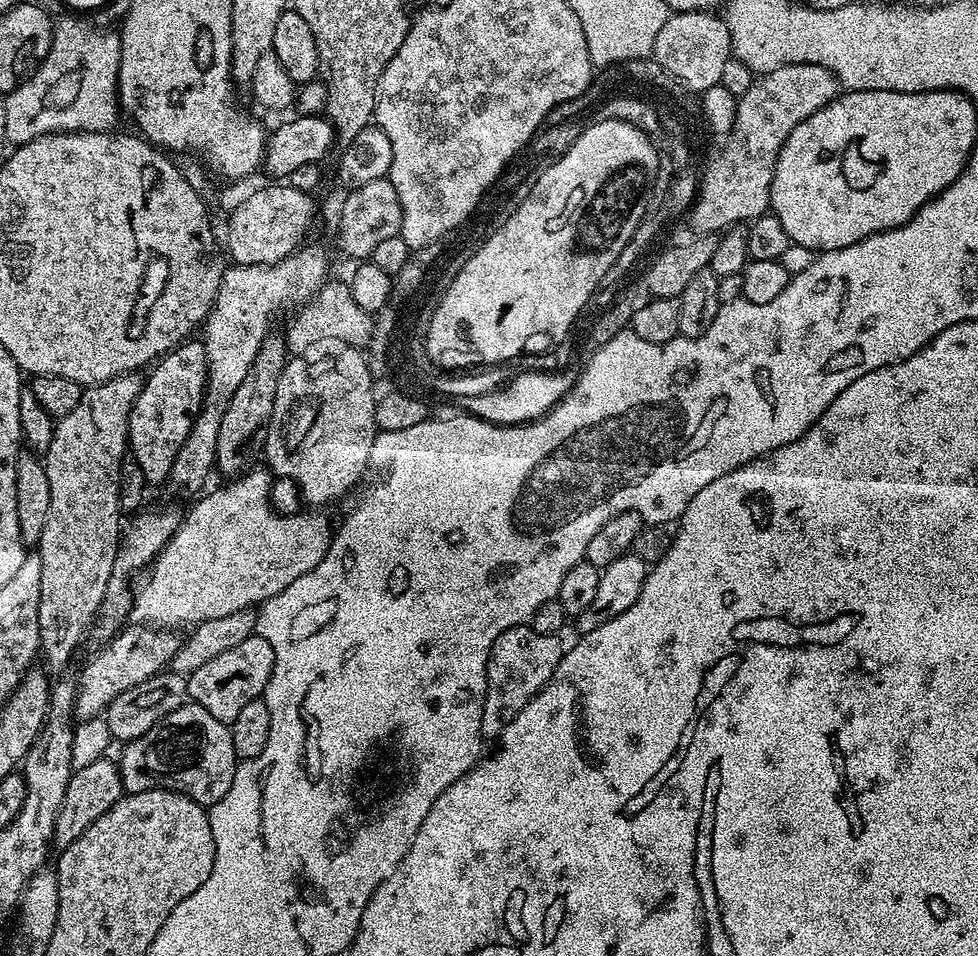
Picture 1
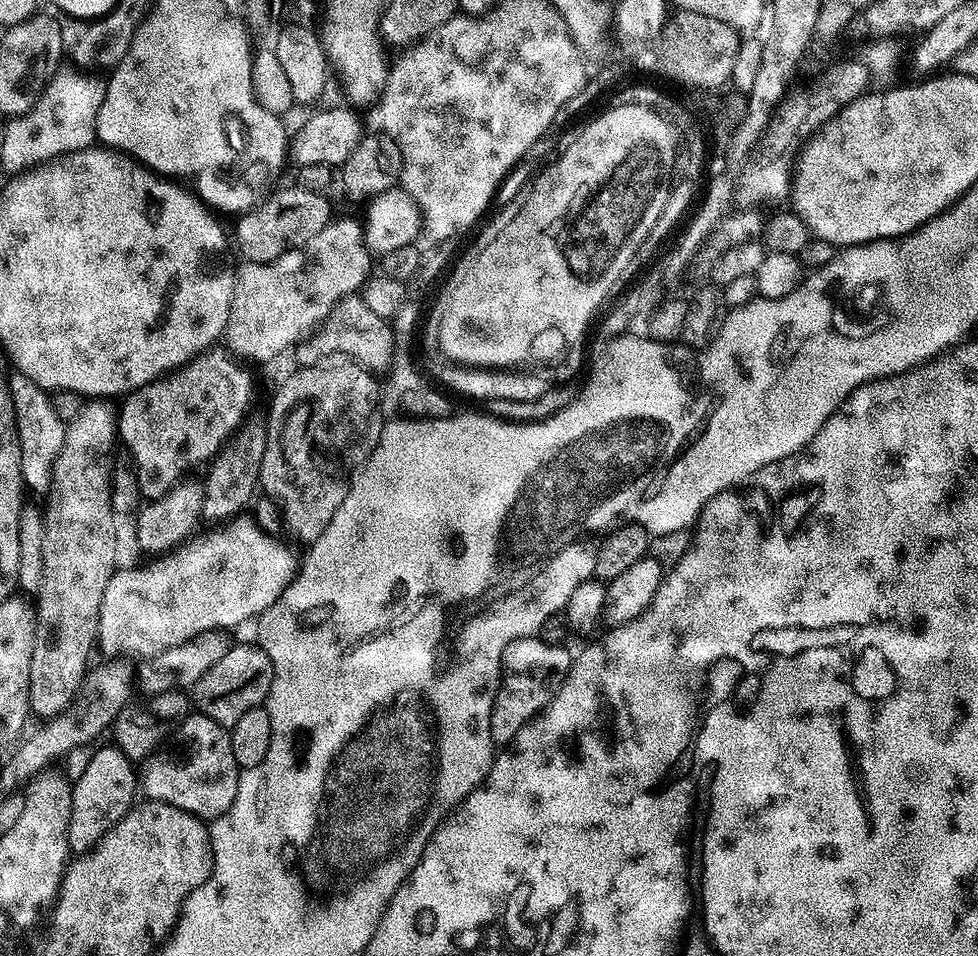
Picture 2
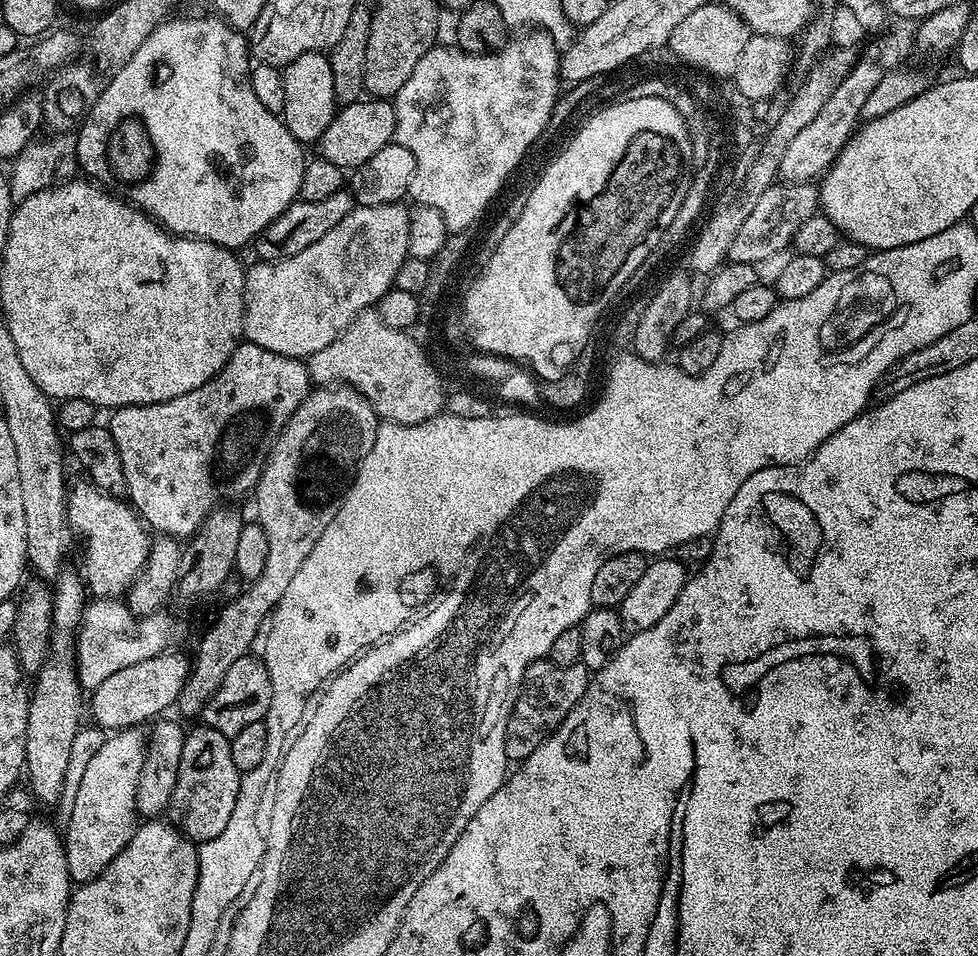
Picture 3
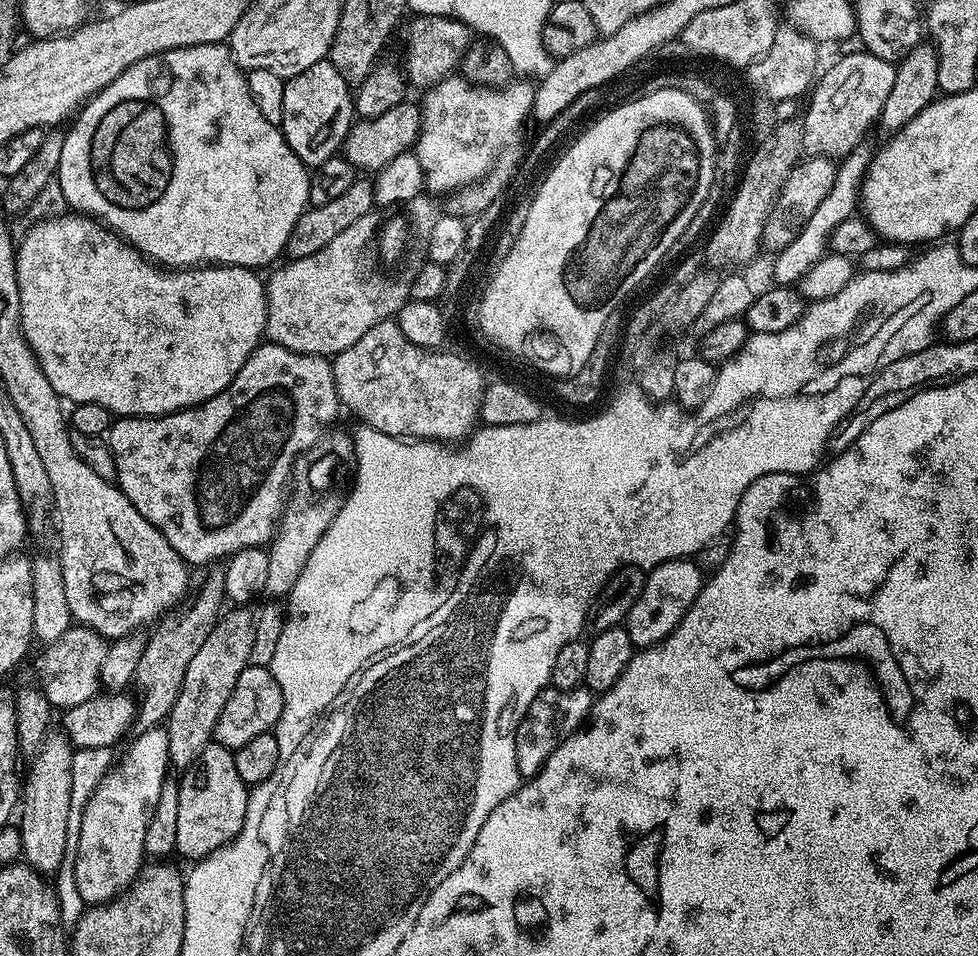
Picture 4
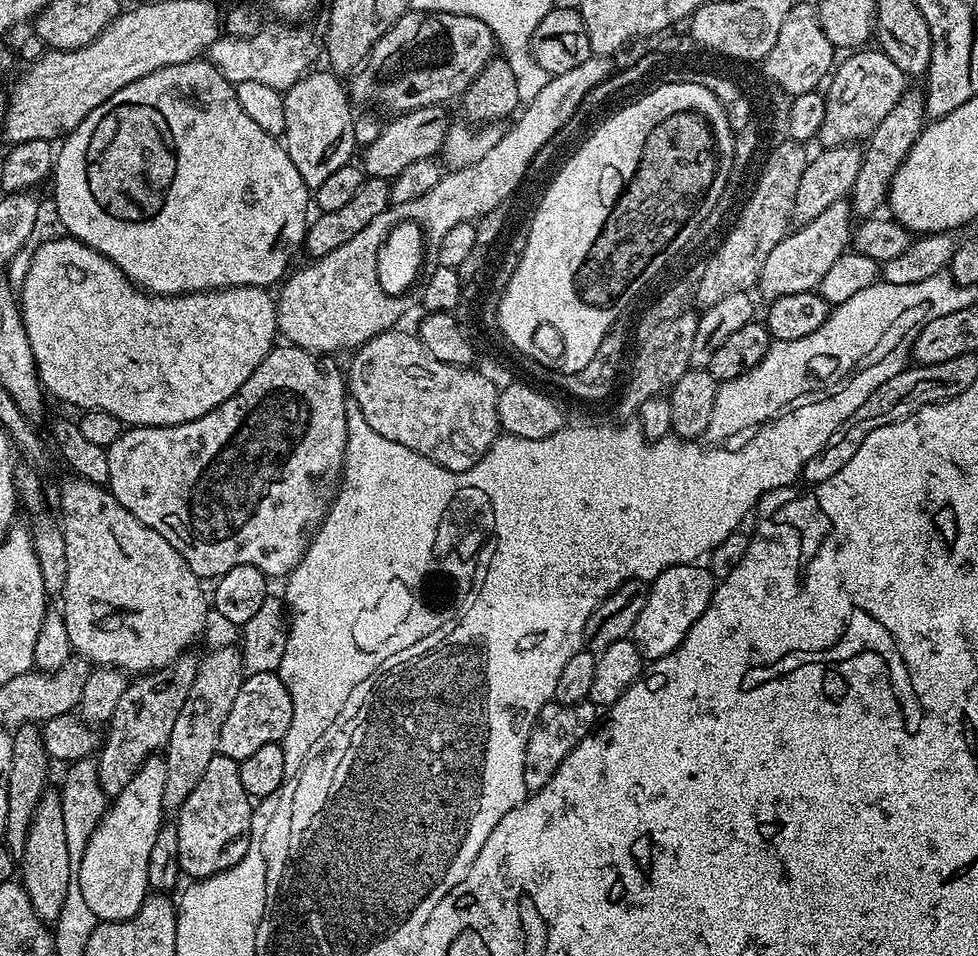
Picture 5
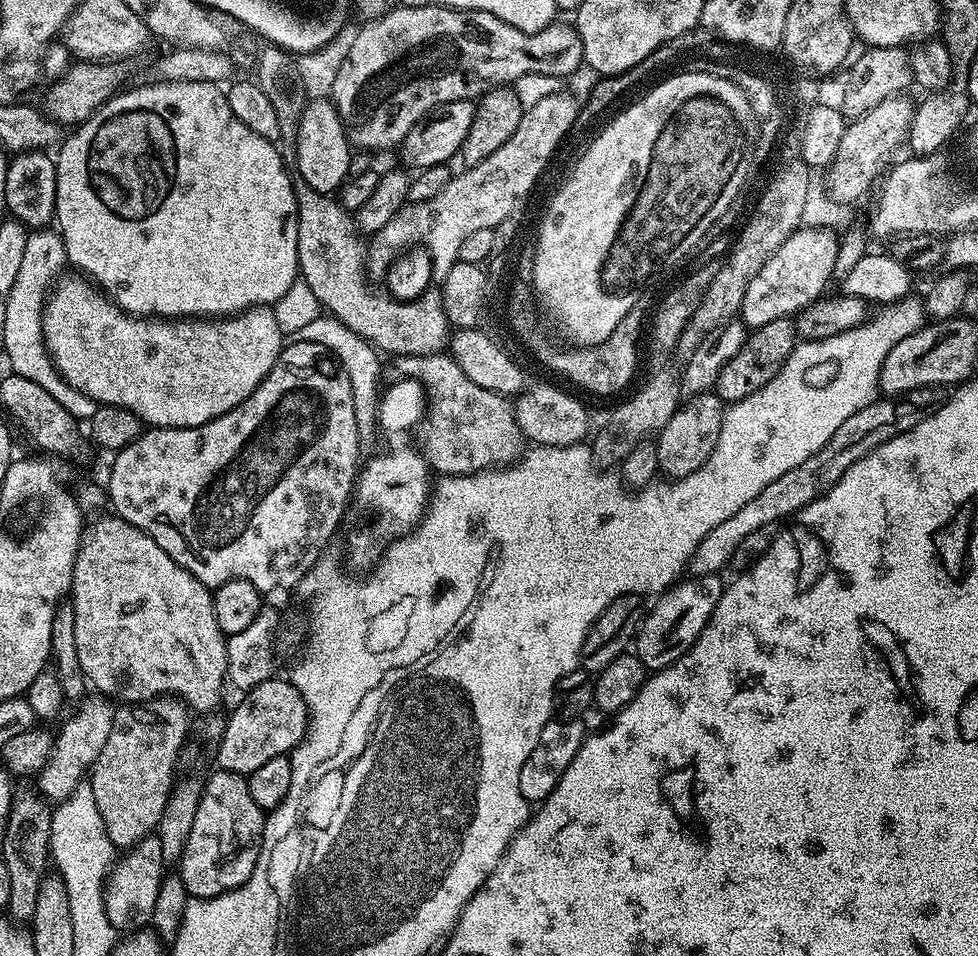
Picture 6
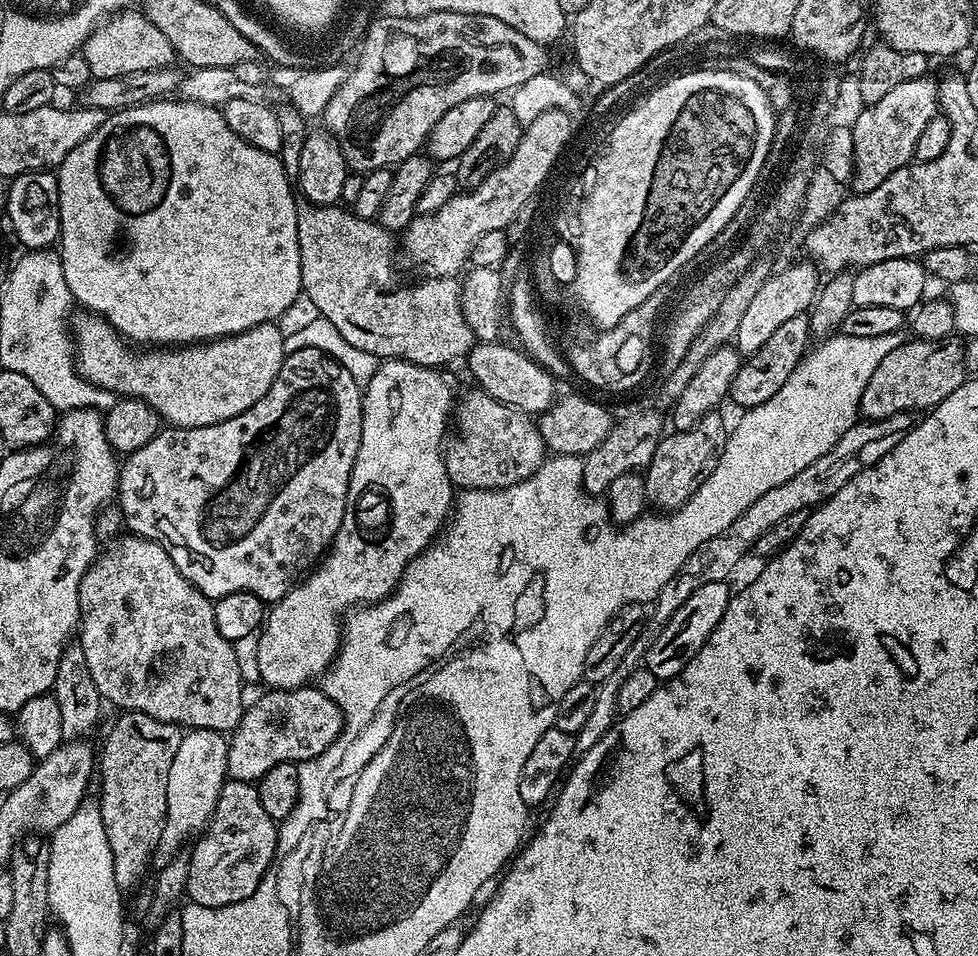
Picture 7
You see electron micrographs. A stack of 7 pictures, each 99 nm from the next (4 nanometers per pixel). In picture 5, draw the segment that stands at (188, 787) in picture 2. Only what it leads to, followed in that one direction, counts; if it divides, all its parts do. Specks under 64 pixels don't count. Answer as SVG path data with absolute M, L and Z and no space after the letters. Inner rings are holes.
M219 754L210 758L210 766L206 766L206 771L198 781L198 786L194 786L193 793L190 794L190 798L186 798L186 802L181 806L174 820L178 830L178 862L181 873L185 877L192 876L188 878L197 881L225 872L227 868L233 868L244 856L244 848L241 844L247 841L252 829L253 807L253 801L242 786L239 763Z

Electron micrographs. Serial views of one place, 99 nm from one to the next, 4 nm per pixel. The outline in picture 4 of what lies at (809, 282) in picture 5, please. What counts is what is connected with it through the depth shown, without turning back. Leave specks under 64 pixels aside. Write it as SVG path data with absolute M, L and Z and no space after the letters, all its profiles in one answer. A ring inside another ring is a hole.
M869 134L862 137L850 154L844 156L837 163L834 184L832 184L829 193L819 207L817 207L815 213L810 217L810 220L808 220L796 240L788 245L786 249L777 253L775 257L776 276L777 281L781 285L797 283L804 276L806 270L825 255L829 245L829 237L834 228L840 222L844 222L844 220L855 215L859 205L860 184L878 147L878 141L875 140L874 136Z

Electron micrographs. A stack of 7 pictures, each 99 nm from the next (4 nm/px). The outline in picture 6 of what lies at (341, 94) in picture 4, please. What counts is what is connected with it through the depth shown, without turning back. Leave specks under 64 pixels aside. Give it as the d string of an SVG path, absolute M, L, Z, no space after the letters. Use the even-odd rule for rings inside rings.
M328 98L309 99L297 123L295 171L300 172L314 190L332 194L349 177L352 153L336 105Z

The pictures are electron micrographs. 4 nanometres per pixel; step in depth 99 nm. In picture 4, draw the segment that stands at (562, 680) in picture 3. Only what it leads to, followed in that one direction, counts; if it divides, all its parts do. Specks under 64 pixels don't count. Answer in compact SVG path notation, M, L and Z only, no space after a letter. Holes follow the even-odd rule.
M551 686L541 689L528 707L524 720L516 731L516 757L518 758L518 774L521 778L536 776L538 770L558 750L560 743L588 719L588 711L592 709L594 693L591 688L581 686L570 690L558 690Z

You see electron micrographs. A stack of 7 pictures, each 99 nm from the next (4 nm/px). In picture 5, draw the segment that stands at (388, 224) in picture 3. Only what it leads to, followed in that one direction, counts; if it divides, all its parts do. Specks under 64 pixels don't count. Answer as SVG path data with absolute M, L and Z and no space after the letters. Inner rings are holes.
M378 214L350 242L342 242L338 250L315 257L308 262L312 264L293 271L279 285L280 296L278 292L275 297L276 326L289 345L317 354L336 354L332 352L339 348L355 350L370 338L389 331L388 320L392 316L388 316L388 308L404 308L404 300L388 296L378 282L379 248L388 234L388 216Z

